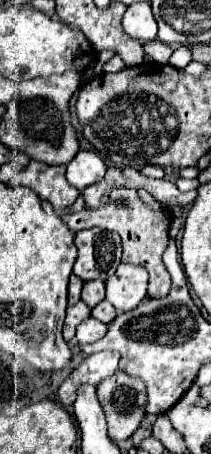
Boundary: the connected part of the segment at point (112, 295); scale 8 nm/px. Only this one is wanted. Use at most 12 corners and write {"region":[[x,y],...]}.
{"region":[[119,264],[105,284],[117,312],[137,308],[147,296],[147,272]]}

